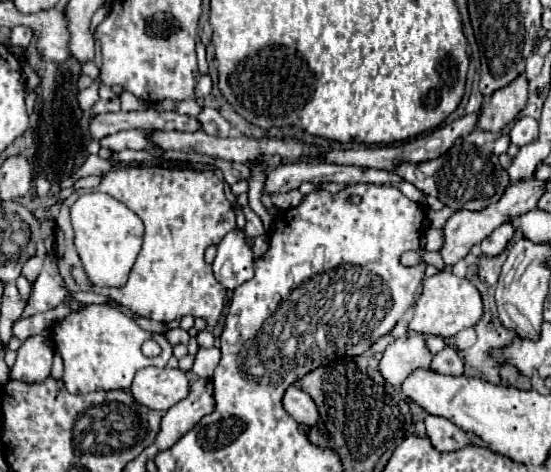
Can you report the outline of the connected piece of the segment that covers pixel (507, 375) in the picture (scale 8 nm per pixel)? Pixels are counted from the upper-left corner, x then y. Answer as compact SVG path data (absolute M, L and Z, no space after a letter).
M504 363L500 367L500 379L502 379L502 385L510 385L510 387L516 387L516 389L530 389L530 379L524 377L514 365L510 363Z

